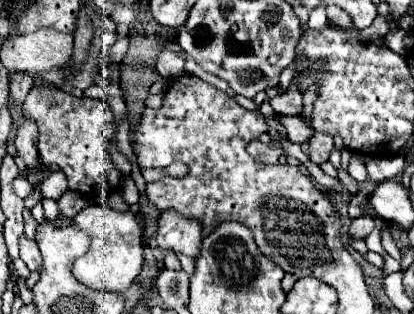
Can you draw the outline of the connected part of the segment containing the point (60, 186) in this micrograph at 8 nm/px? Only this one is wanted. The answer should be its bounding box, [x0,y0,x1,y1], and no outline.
[42,171,68,199]

